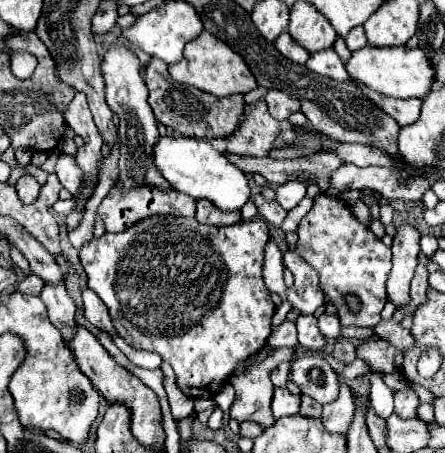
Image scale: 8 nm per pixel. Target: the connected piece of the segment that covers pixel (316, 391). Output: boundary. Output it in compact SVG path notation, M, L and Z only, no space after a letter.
M321 356L297 358L291 364L291 382L319 404L329 404L339 393L338 376L331 374L331 366Z

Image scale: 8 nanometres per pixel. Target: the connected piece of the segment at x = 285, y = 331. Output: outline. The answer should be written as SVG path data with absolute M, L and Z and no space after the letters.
M285 320L281 326L277 326L273 330L273 334L269 336L267 344L273 346L273 348L283 348L283 346L291 346L293 348L293 346L297 346L297 328L295 328L295 324Z

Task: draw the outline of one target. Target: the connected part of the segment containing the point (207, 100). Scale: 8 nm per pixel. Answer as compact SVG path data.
M151 58L151 62L145 66L145 82L149 88L147 102L153 108L157 122L165 124L173 132L179 132L181 136L207 138L207 140L227 138L239 126L239 118L241 118L243 106L245 106L241 94L231 94L231 96L223 96L223 98L211 96L203 90L173 82L165 68L167 68L167 64L163 64L163 60L159 60L159 58Z

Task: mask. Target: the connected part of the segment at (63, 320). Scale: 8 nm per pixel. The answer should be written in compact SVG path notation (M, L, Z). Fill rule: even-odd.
M59 280L59 284L45 284L39 296L49 310L51 322L61 330L65 340L71 340L75 334L75 304L67 296L65 282Z

